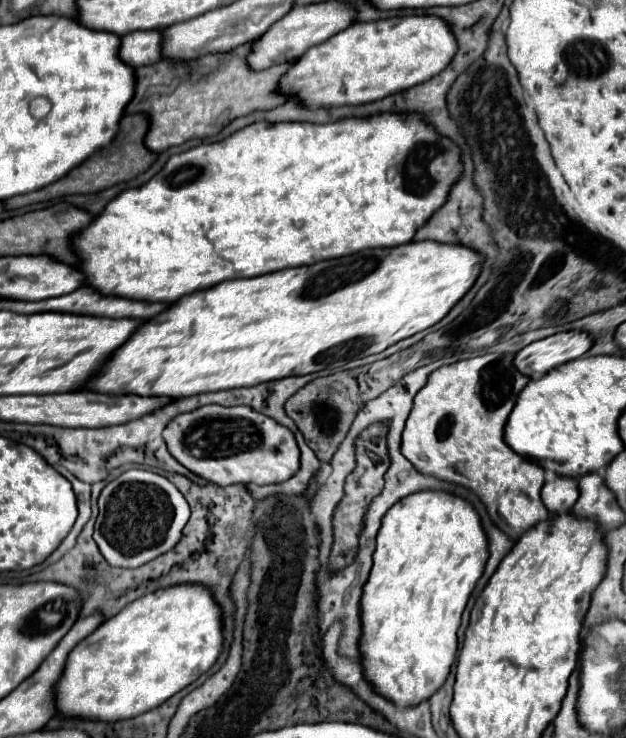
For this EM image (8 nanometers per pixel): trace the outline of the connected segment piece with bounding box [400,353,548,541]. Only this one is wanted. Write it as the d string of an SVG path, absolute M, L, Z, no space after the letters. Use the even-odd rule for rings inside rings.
M486 353L474 359L444 365L434 371L434 375L428 377L428 383L414 397L414 407L408 415L400 449L402 455L422 475L430 475L440 481L470 489L484 503L494 525L504 531L512 541L518 541L526 531L546 521L548 511L540 499L540 491L544 487L544 469L528 459L522 459L504 443L506 419L518 399L518 393L530 381L524 375L518 375L512 359L514 355L506 353Z

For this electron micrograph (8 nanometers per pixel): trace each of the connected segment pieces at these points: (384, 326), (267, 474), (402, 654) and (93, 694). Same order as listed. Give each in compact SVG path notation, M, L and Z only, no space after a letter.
M406 243L398 247L384 247L384 249L364 249L360 253L348 255L348 257L338 257L338 259L328 259L320 261L314 265L302 265L294 269L282 269L274 273L266 273L260 277L250 277L250 279L230 279L222 281L206 291L196 291L192 295L186 295L178 299L170 309L166 309L162 315L156 315L148 319L126 343L126 347L120 347L112 359L102 367L102 375L94 379L92 391L98 393L136 393L136 395L168 395L174 399L198 395L198 393L208 393L208 391L222 391L222 389L234 389L234 387L252 387L264 381L274 381L290 375L308 375L316 373L322 369L338 369L346 361L358 359L358 357L368 357L372 353L382 353L390 345L424 331L432 325L436 325L440 319L448 315L448 311L472 289L476 283L478 275L482 269L482 255L478 251L470 251L470 247L450 247L450 243Z
M206 405L182 413L168 423L164 439L176 461L216 485L272 485L294 477L300 469L300 449L294 433L250 407Z
M420 491L416 495L408 495L406 499L400 499L382 519L382 527L376 537L376 551L374 551L374 567L370 571L370 579L366 581L366 587L362 589L362 643L360 655L362 655L362 671L366 671L366 679L370 679L370 685L378 695L386 695L390 703L398 703L398 707L406 707L406 703L420 703L422 699L430 699L438 687L442 687L446 675L450 675L450 667L454 665L456 653L458 653L458 623L462 617L462 611L470 599L470 593L476 585L476 581L482 577L484 563L488 559L488 543L486 535L480 525L480 517L474 511L474 507L458 497L452 497L448 493L440 491Z
M180 583L180 585L170 585L164 589L158 589L154 593L148 593L136 601L132 601L126 609L122 609L118 615L114 615L114 619L106 619L92 635L88 635L86 639L82 639L68 655L66 661L66 671L62 673L62 679L58 681L56 687L56 707L60 713L64 715L76 715L76 717L84 717L84 719L94 719L94 721L120 721L120 719L128 719L128 717L138 717L140 713L146 713L158 705L162 705L166 699L170 699L172 695L176 695L178 691L182 691L184 687L188 687L190 683L194 683L200 675L208 673L210 667L216 663L218 655L222 653L222 643L224 641L224 627L222 627L222 607L216 603L212 589L200 583Z

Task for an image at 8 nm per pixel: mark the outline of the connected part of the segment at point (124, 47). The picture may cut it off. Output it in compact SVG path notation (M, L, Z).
M132 31L122 37L120 59L132 67L158 63L162 59L162 41L160 31Z

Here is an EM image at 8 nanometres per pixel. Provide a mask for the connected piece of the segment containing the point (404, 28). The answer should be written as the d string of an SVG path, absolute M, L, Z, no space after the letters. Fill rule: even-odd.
M404 15L404 17L390 17L372 23L356 23L340 31L338 35L330 37L328 41L308 49L298 63L290 67L290 71L282 77L280 85L286 93L294 91L308 107L338 107L338 105L362 105L370 101L384 99L388 95L406 91L414 87L414 83L424 83L432 79L454 59L458 51L458 43L454 43L454 35L442 19L434 19L434 15Z

